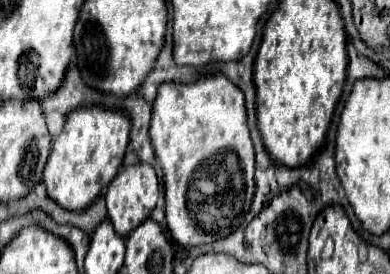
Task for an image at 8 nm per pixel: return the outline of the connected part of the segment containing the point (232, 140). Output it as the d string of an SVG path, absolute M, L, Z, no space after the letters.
M223 74L193 84L161 84L153 102L151 142L163 170L171 236L181 246L201 246L235 232L255 194L255 156L243 92Z

